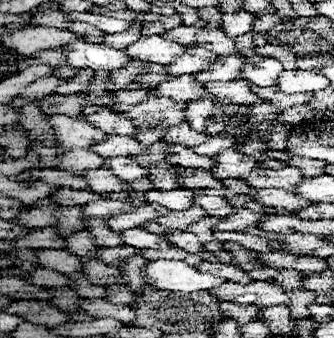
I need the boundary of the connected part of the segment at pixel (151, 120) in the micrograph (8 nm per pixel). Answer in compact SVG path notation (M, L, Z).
M151 95L143 103L131 107L125 115L133 119L133 123L139 129L153 129L153 127L171 127L183 123L185 111L187 111L185 101Z

